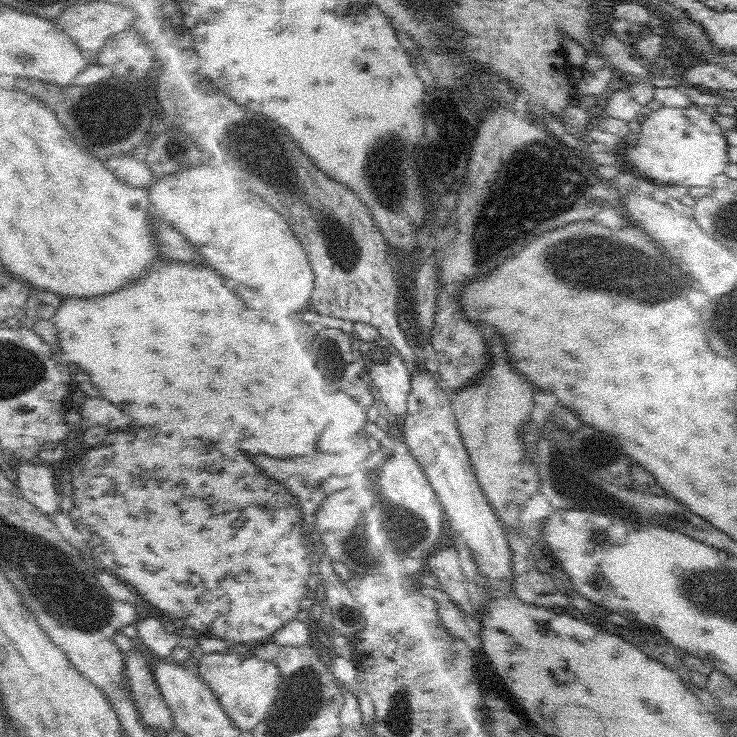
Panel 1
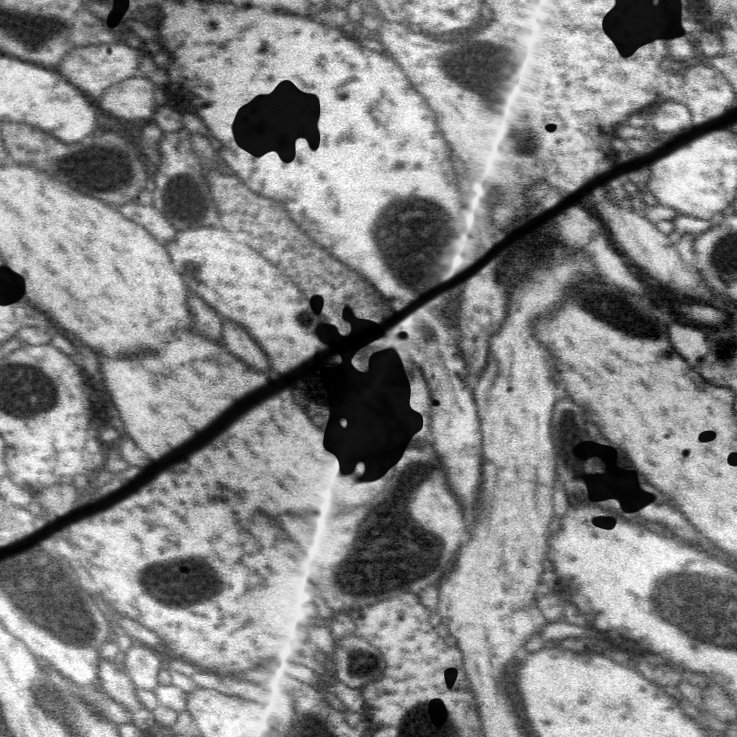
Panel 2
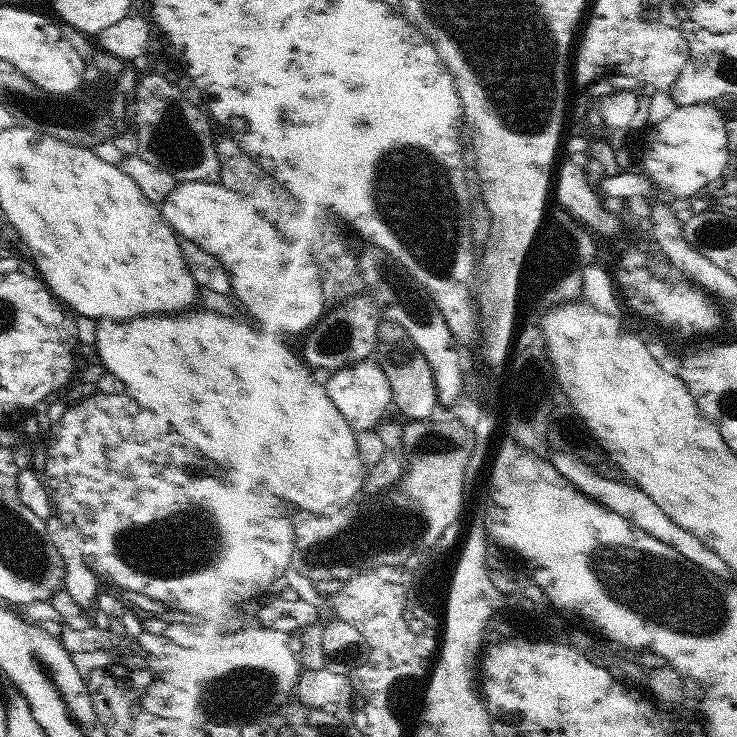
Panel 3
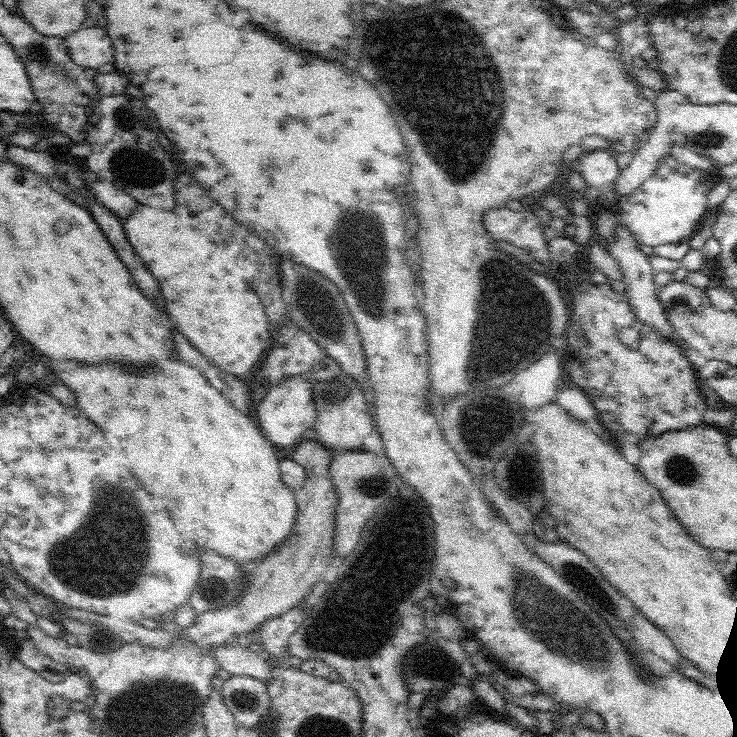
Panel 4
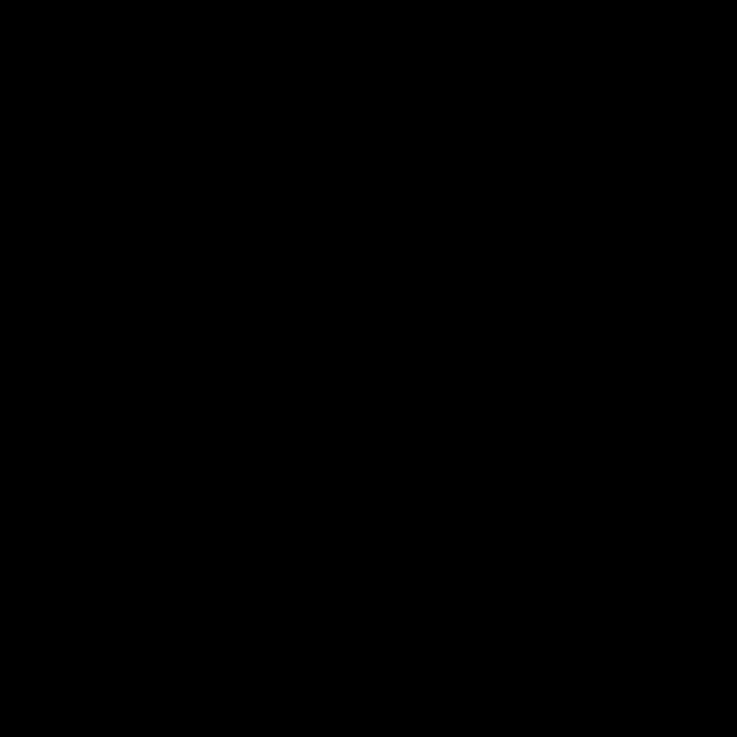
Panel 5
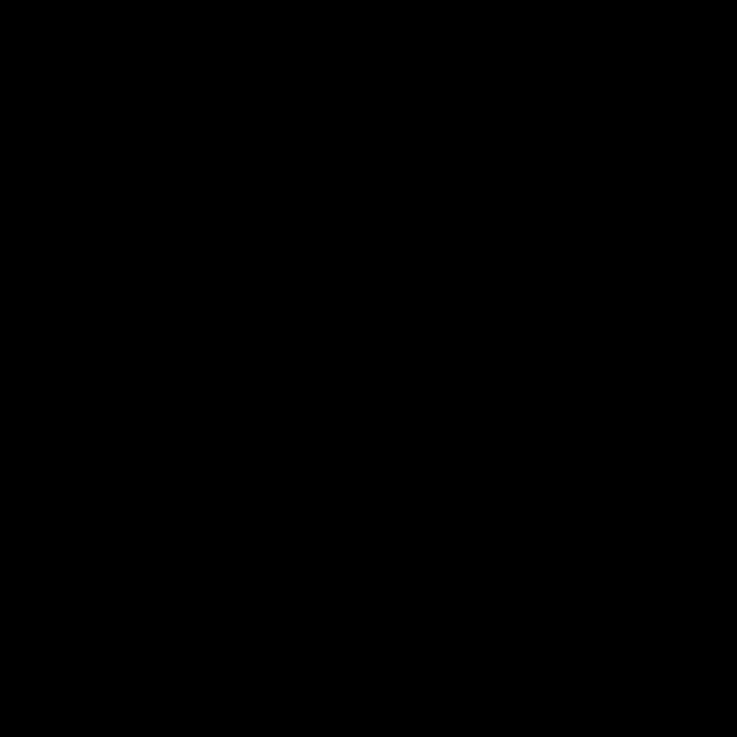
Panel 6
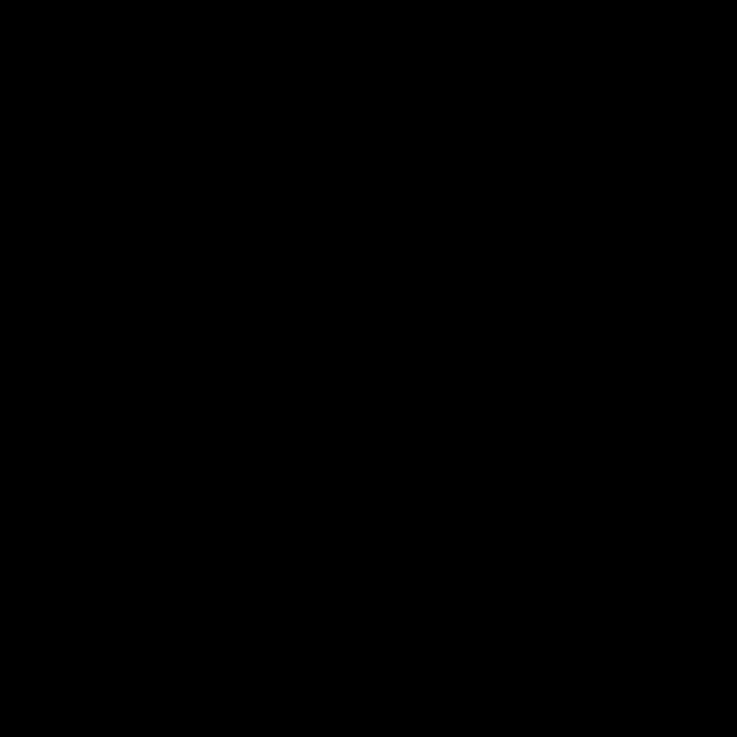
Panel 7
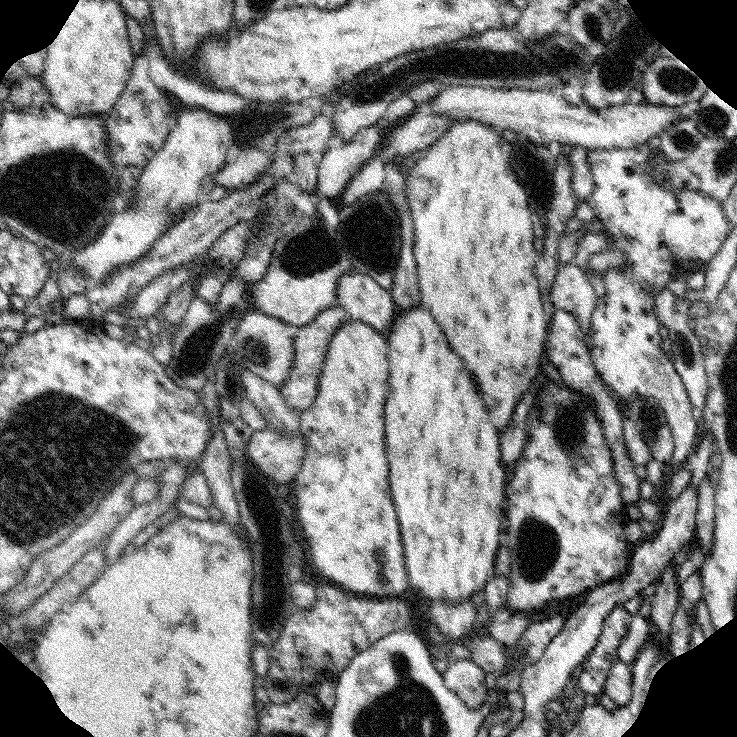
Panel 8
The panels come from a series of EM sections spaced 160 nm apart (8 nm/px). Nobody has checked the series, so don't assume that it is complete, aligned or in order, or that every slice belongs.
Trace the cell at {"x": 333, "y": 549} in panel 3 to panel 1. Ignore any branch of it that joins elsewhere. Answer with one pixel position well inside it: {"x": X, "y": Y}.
{"x": 389, "y": 509}

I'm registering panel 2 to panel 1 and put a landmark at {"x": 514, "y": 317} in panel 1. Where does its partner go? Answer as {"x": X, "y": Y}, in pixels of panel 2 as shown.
{"x": 530, "y": 340}

